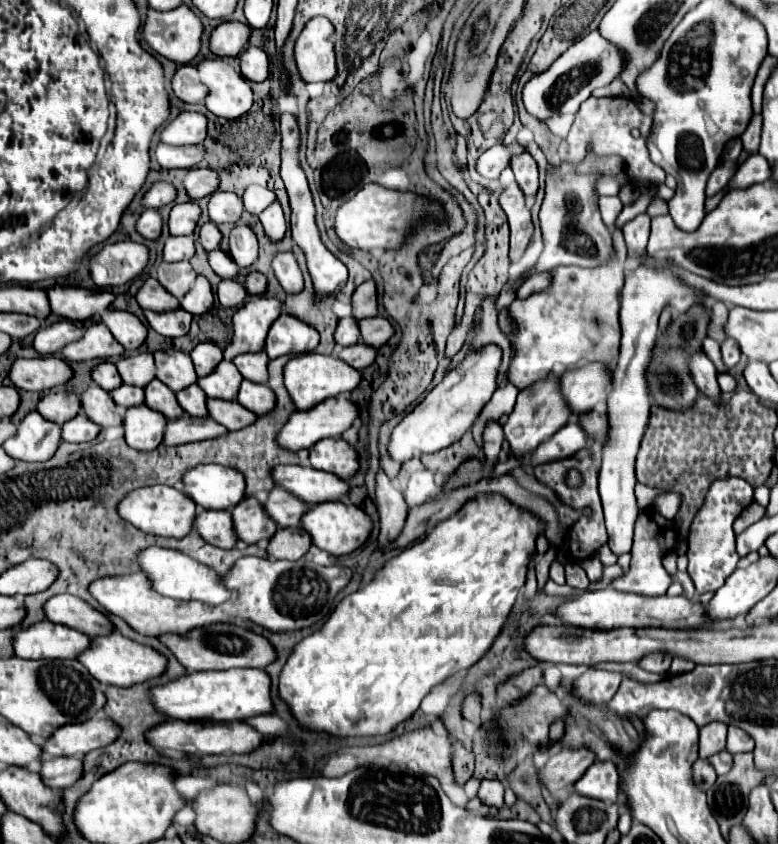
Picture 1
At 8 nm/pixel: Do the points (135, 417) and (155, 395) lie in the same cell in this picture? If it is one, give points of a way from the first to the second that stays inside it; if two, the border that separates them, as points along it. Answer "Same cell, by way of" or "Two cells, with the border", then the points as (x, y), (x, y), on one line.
Two cells, with the border (143, 404), (146, 404), (148, 407), (150, 407), (151, 410), (159, 411), (160, 413), (162, 413), (162, 415), (165, 415), (167, 417), (167, 420)

